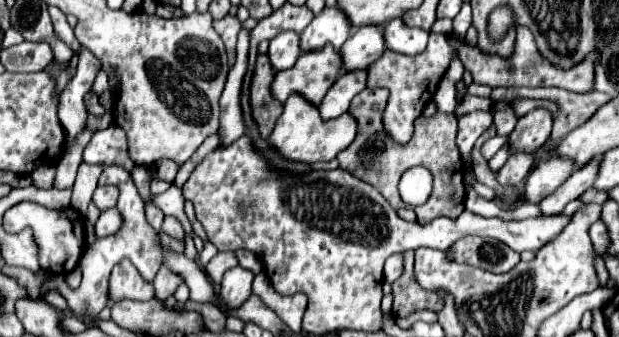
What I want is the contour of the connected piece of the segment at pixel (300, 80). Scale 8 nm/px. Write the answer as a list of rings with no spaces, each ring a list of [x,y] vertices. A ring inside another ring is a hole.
[[[325,45],[321,51],[303,53],[291,69],[279,71],[273,81],[273,97],[281,103],[297,91],[307,101],[319,105],[343,71],[343,57],[333,45]]]

